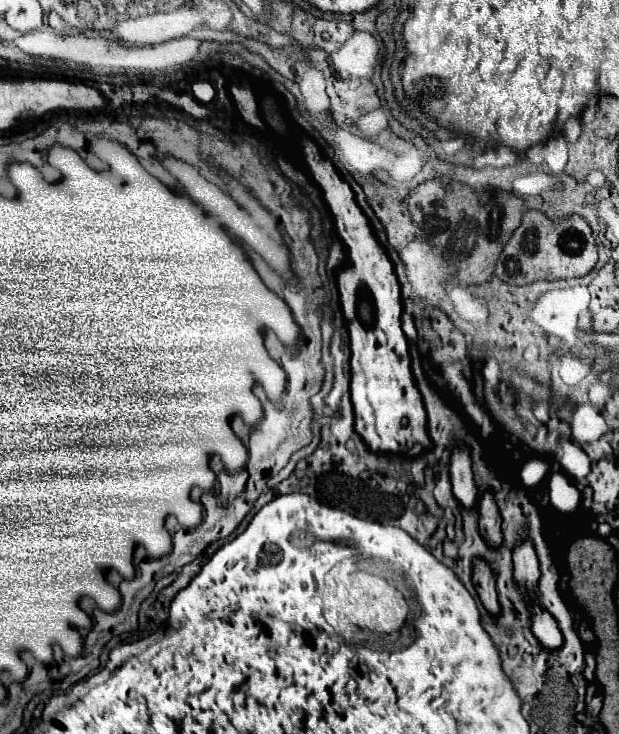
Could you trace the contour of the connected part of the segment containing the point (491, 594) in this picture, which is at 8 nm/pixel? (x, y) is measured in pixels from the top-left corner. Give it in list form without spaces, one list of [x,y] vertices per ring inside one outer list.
[[[474,559],[472,563],[472,581],[478,591],[482,605],[492,613],[498,615],[498,597],[496,597],[496,573],[484,559]]]

